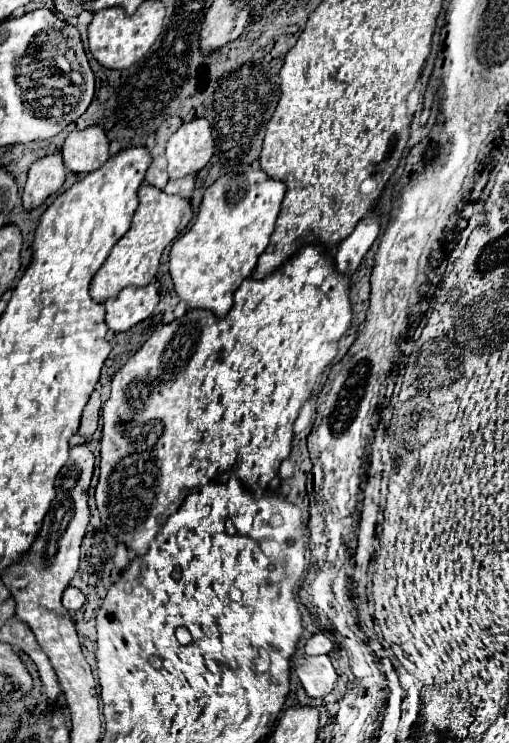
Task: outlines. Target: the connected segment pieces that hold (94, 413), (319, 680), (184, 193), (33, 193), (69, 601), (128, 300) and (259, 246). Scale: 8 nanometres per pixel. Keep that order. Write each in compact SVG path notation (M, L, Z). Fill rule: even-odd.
M94 391L92 397L90 397L90 401L88 401L88 405L86 405L86 409L84 409L84 413L82 413L82 423L80 423L80 433L82 433L86 439L90 439L92 433L96 431L96 427L98 427L100 405L102 405L102 403L100 403L100 393Z
M306 655L306 657L296 659L294 665L296 665L294 667L296 675L298 675L304 691L308 693L308 697L322 699L334 691L338 675L326 655L320 655L320 657Z
M188 175L188 177L182 177L182 179L170 179L164 191L170 193L170 195L180 195L184 199L190 199L192 191L194 191L194 185L196 185L194 177Z
M46 155L28 171L28 181L22 193L22 207L24 211L32 211L40 207L52 193L56 193L66 181L66 167L62 163L62 155Z
M68 587L64 591L64 597L62 597L62 603L68 611L78 611L82 605L84 605L84 593L76 587Z
M154 283L146 287L126 287L106 303L106 325L120 333L132 329L136 323L148 319L158 305L158 289Z
M252 167L238 175L224 175L204 191L204 201L200 205L200 213L196 217L194 227L184 237L176 239L168 261L174 291L182 301L188 303L190 309L208 309L216 317L226 317L226 313L232 307L234 291L240 287L244 279L252 275L258 257L270 243L270 235L274 231L284 193L286 185L282 181L270 179L262 169L254 171Z

